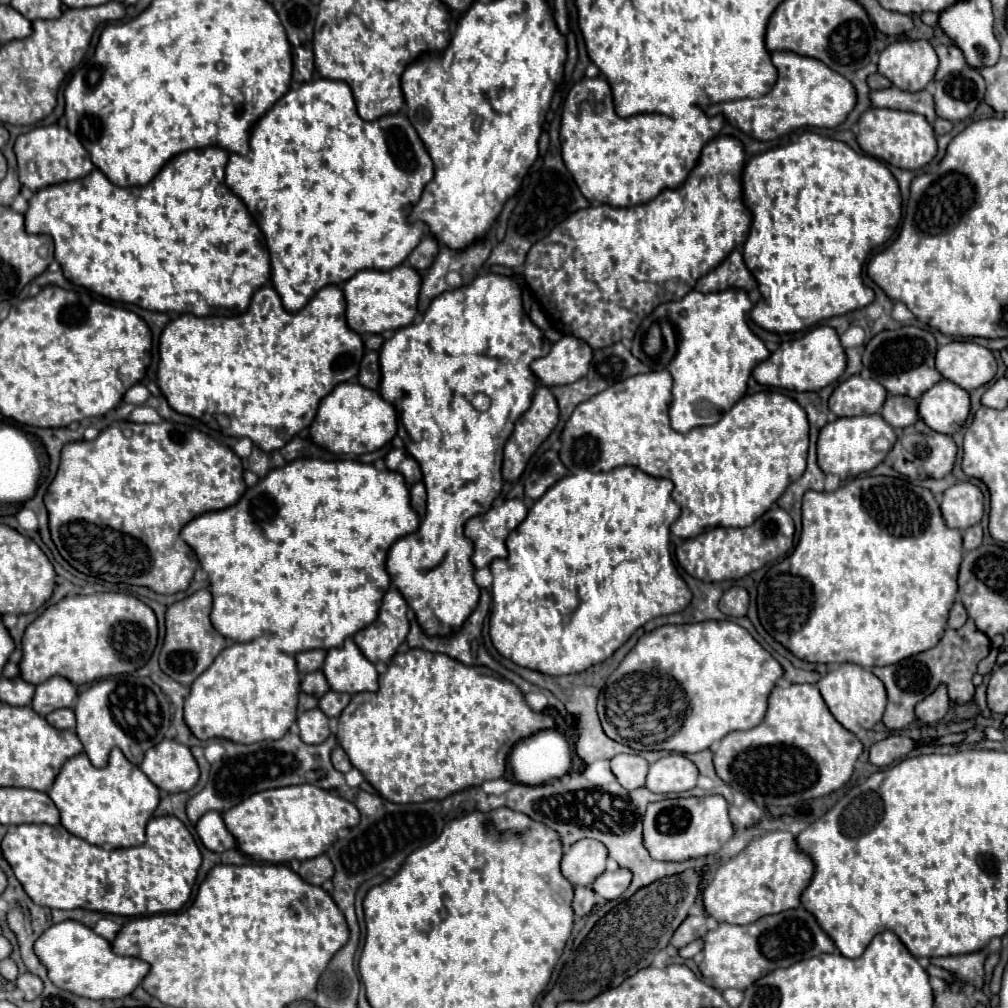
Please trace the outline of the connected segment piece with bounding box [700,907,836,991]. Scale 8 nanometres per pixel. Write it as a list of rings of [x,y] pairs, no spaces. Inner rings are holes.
[[[796,907],[776,915],[766,915],[752,925],[720,923],[716,931],[708,931],[704,937],[704,959],[700,963],[700,971],[704,977],[712,979],[720,991],[728,987],[744,991],[766,971],[790,967],[800,959],[810,959],[812,955],[834,951],[834,941],[822,931],[816,917],[804,907]]]

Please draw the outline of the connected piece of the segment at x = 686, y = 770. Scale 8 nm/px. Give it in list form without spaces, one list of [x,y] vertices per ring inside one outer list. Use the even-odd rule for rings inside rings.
[[[670,753],[650,765],[646,787],[654,793],[682,793],[696,787],[696,779],[698,769],[688,757]]]

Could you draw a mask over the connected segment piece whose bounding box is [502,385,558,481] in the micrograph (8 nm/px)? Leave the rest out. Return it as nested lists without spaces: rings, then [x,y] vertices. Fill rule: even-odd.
[[[538,385],[532,397],[532,405],[528,411],[524,411],[520,415],[520,419],[514,423],[514,431],[508,439],[508,443],[504,445],[504,465],[502,465],[502,475],[506,481],[518,481],[526,463],[530,461],[530,457],[534,455],[534,451],[540,447],[540,443],[550,435],[550,431],[556,427],[558,423],[558,403],[556,397],[552,395],[552,391],[546,385]]]

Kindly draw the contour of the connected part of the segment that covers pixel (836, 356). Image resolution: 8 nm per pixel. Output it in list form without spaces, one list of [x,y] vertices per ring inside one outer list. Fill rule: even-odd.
[[[814,327],[802,337],[784,341],[780,347],[754,369],[754,379],[762,385],[788,389],[788,391],[818,391],[834,383],[846,369],[846,353],[840,345],[838,333],[832,327]]]

